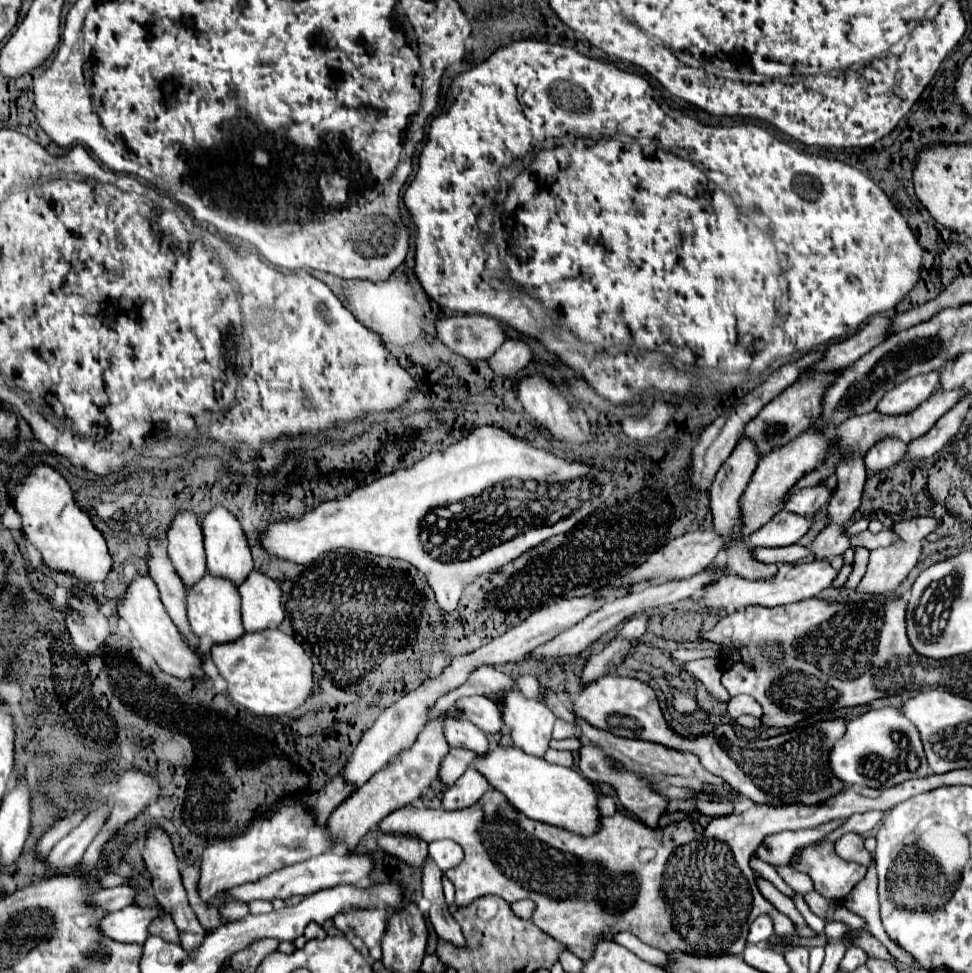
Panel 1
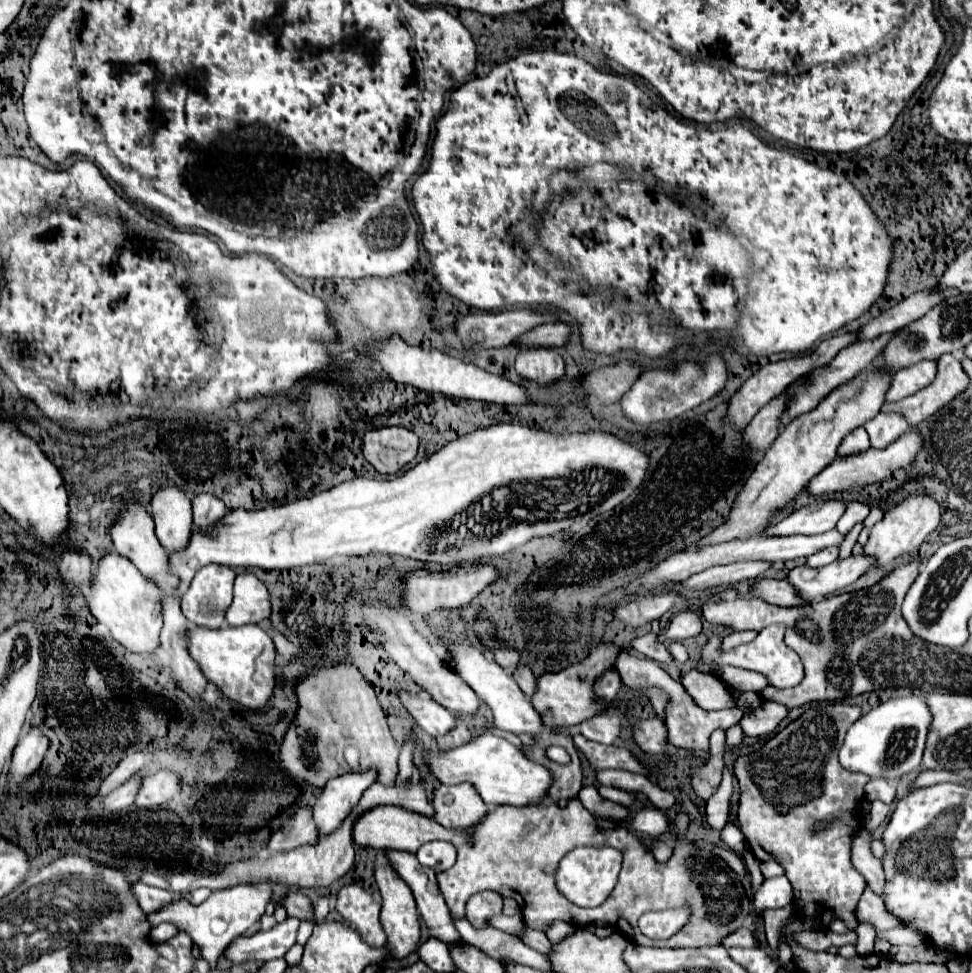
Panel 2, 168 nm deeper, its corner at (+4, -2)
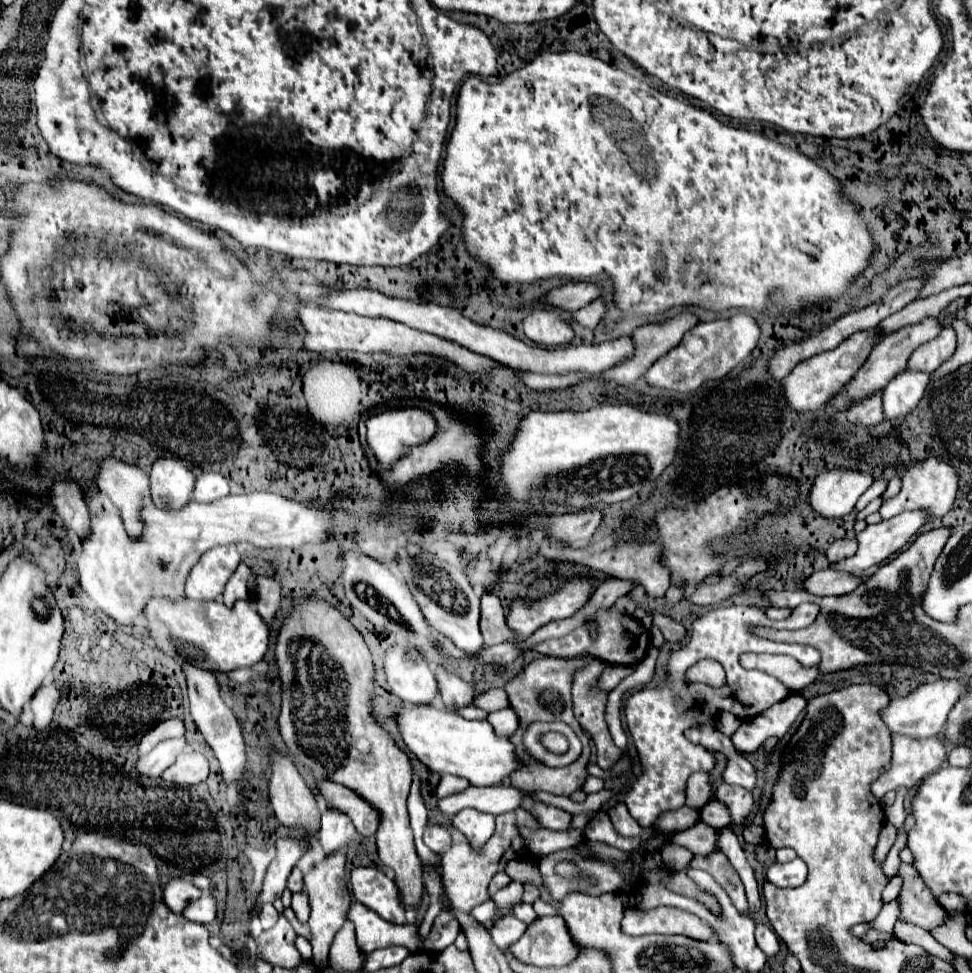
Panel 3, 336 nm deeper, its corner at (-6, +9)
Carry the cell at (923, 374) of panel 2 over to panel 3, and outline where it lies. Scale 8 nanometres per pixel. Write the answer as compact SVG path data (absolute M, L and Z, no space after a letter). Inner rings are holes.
M944 328L934 340L922 344L912 352L908 360L908 370L910 372L928 372L932 374L942 362L946 362L956 348L956 334L952 328Z

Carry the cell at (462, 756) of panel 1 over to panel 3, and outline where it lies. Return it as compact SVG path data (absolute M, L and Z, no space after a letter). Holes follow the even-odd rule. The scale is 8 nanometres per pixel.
M438 668L436 670L438 678L438 688L440 688L440 698L442 706L448 712L458 712L458 708L466 708L474 700L474 686L464 682L462 678L448 674L446 670Z

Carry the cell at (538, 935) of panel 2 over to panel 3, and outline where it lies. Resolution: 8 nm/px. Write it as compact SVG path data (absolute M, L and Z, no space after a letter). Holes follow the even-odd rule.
M518 904L516 908L514 908L514 916L518 918L518 920L522 920L524 924L532 924L532 920L536 920L536 912L534 912L534 908L532 908L532 904Z

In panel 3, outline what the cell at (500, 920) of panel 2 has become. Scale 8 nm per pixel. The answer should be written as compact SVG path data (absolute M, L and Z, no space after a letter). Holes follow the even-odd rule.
M486 900L484 904L480 904L478 908L472 910L472 916L482 922L482 924L488 924L490 920L494 920L498 914L498 908L496 908L496 902L494 900Z

